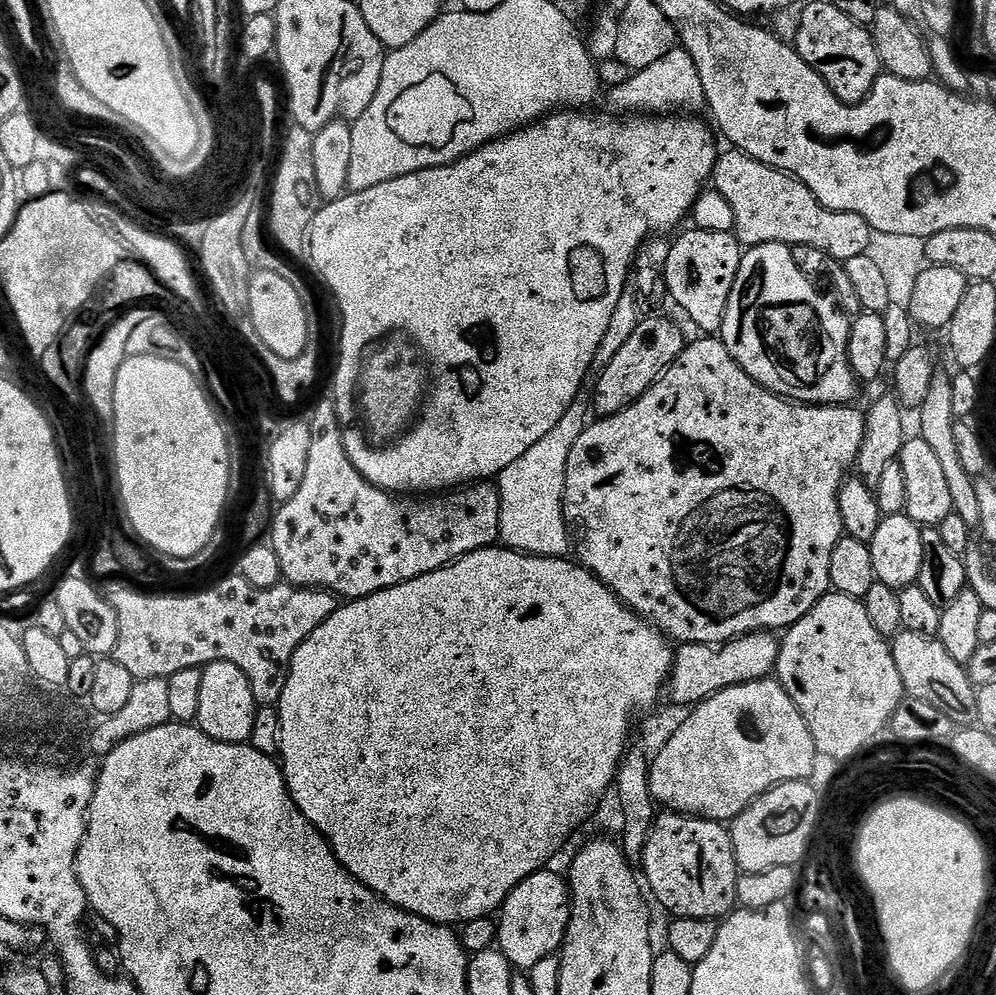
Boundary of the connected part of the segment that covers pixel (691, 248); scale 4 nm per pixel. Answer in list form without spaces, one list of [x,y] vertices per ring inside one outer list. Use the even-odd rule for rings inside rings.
[[[693,227],[691,231],[681,231],[675,237],[677,240],[673,239],[671,241],[672,249],[670,250],[670,258],[666,258],[666,266],[664,267],[662,279],[671,303],[673,300],[704,331],[701,333],[716,334],[719,333],[722,322],[724,321],[726,302],[730,302],[730,290],[734,290],[734,278],[738,278],[742,245],[731,232],[714,234],[710,230],[702,230],[697,227]]]

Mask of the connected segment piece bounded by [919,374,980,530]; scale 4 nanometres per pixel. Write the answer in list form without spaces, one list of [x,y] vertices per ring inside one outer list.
[[[937,374],[930,382],[930,390],[926,393],[926,400],[922,402],[920,412],[922,414],[922,434],[924,440],[933,448],[938,463],[942,466],[942,474],[946,477],[946,487],[950,489],[952,499],[952,511],[966,526],[973,530],[979,529],[980,511],[978,510],[978,490],[976,480],[966,472],[958,458],[957,443],[954,442],[954,426],[957,424],[957,417],[954,414],[954,390],[952,389],[952,376]]]

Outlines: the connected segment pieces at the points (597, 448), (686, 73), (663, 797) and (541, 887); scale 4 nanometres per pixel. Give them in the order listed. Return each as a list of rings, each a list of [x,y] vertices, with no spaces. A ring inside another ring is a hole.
[[[700,338],[704,340],[696,340],[685,347],[684,353],[664,371],[658,383],[650,390],[646,390],[646,394],[642,394],[642,398],[638,398],[636,404],[632,404],[626,410],[622,410],[613,416],[605,416],[597,419],[595,422],[589,423],[582,435],[578,438],[578,442],[574,442],[574,450],[570,450],[570,462],[566,466],[566,490],[564,491],[564,516],[567,518],[569,525],[574,529],[574,536],[580,541],[575,541],[574,548],[580,551],[578,555],[579,563],[583,564],[600,579],[616,597],[625,604],[627,608],[644,617],[645,620],[651,622],[659,631],[663,632],[669,641],[679,642],[680,644],[718,644],[722,645],[728,640],[736,640],[740,636],[749,636],[751,632],[772,632],[779,630],[787,630],[796,624],[808,613],[808,611],[817,604],[820,599],[831,589],[830,582],[830,554],[834,554],[834,546],[844,532],[844,527],[840,521],[840,511],[838,510],[838,494],[840,487],[844,484],[846,477],[853,471],[856,459],[858,458],[858,450],[862,446],[862,438],[864,437],[864,417],[865,413],[856,409],[856,406],[837,406],[834,404],[798,404],[790,400],[784,399],[783,396],[776,396],[770,390],[766,390],[758,382],[754,382],[754,378],[750,378],[750,374],[746,374],[746,370],[742,370],[742,366],[738,366],[738,362],[734,362],[734,358],[726,350],[724,341],[719,338]]]
[[[675,46],[668,54],[663,54],[658,62],[640,71],[633,71],[629,80],[621,82],[617,88],[608,92],[608,104],[613,113],[650,112],[656,118],[664,118],[669,114],[692,114],[695,108],[705,107],[702,78],[698,78],[698,66],[694,66],[694,58],[688,51]],[[624,112],[624,113],[620,113]]]
[[[775,678],[730,686],[695,705],[689,711],[692,713],[673,730],[672,737],[659,745],[660,753],[650,770],[653,800],[672,814],[731,822],[782,780],[789,781],[789,776],[804,776],[812,768],[812,740],[796,714],[797,708]]]
[[[553,870],[535,872],[522,881],[504,899],[498,913],[496,939],[499,951],[512,963],[513,969],[531,970],[542,958],[555,956],[564,947],[566,930],[572,913],[572,894],[563,875]]]

